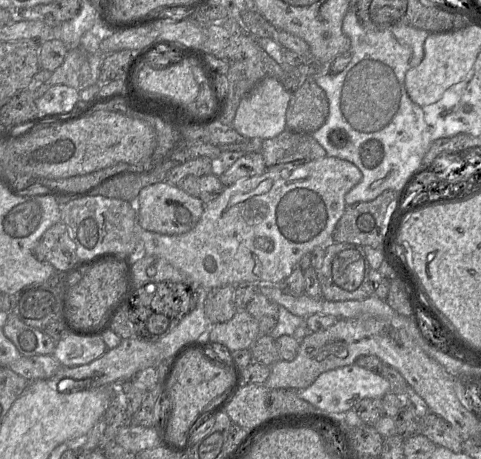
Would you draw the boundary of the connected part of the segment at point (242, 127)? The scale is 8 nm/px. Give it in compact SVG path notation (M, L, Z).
M264 78L241 100L233 128L251 141L281 134L286 130L290 97L277 78Z

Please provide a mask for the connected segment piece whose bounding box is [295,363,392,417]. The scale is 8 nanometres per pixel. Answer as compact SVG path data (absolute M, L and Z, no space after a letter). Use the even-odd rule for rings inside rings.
M354 363L326 371L320 374L309 387L295 391L298 391L300 398L319 411L341 417L365 398L382 399L392 391L392 385L377 372Z

